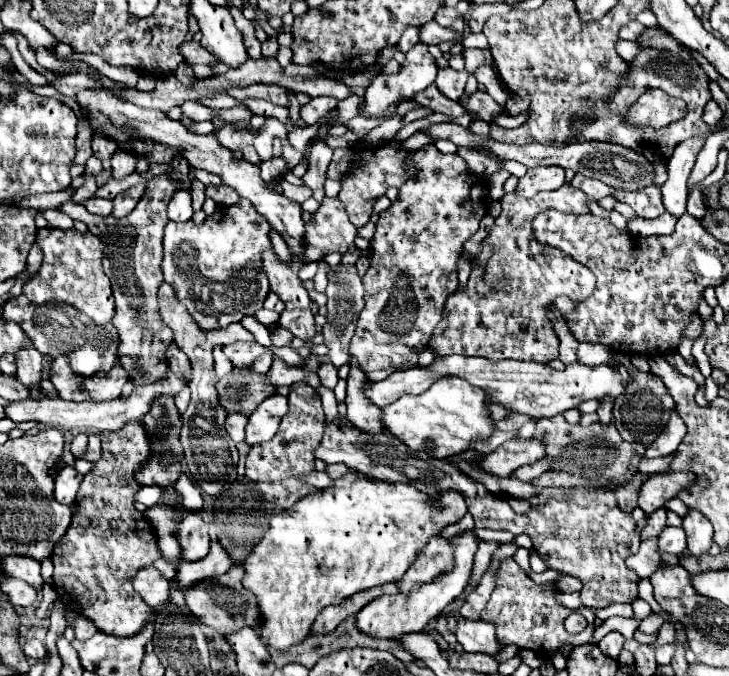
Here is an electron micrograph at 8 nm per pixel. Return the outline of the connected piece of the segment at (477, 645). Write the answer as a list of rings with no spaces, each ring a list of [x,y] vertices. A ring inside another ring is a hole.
[[[458,618],[457,641],[467,653],[497,655],[501,651],[501,645],[495,635],[495,625],[489,621]]]

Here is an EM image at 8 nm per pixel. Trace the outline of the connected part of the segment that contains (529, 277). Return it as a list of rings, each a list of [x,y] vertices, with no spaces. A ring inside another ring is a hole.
[[[571,185],[543,191],[533,199],[515,193],[501,197],[503,211],[495,219],[489,237],[481,245],[481,253],[473,261],[469,285],[459,287],[447,299],[443,321],[439,321],[433,331],[429,347],[437,357],[457,353],[485,357],[489,361],[517,359],[537,363],[549,363],[559,357],[559,339],[551,321],[545,317],[545,311],[553,305],[557,295],[567,295],[575,303],[587,299],[595,291],[595,275],[563,251],[535,241],[531,219],[551,207],[577,215],[589,213],[587,201],[589,197]],[[491,259],[495,261],[493,265],[489,265]],[[495,277],[499,277],[499,281]]]

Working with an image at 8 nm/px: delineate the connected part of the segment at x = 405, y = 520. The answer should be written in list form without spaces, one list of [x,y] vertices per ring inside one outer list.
[[[355,471],[343,475],[331,487],[303,497],[295,511],[279,515],[269,525],[269,533],[253,547],[245,559],[243,587],[253,591],[257,605],[263,613],[263,623],[257,627],[267,645],[275,649],[289,649],[301,643],[315,621],[315,617],[329,605],[337,605],[343,599],[377,585],[393,583],[413,563],[417,549],[425,547],[433,535],[439,535],[447,525],[457,523],[465,513],[465,499],[457,491],[445,491],[443,499],[429,499],[407,483],[383,483],[371,481]]]

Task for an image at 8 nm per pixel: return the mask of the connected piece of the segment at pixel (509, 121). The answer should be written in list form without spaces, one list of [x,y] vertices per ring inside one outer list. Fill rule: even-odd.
[[[526,109],[516,117],[511,117],[505,114],[498,115],[497,117],[495,117],[495,119],[493,119],[492,122],[504,128],[513,129],[523,124],[528,119],[529,115],[530,115],[530,110]]]

